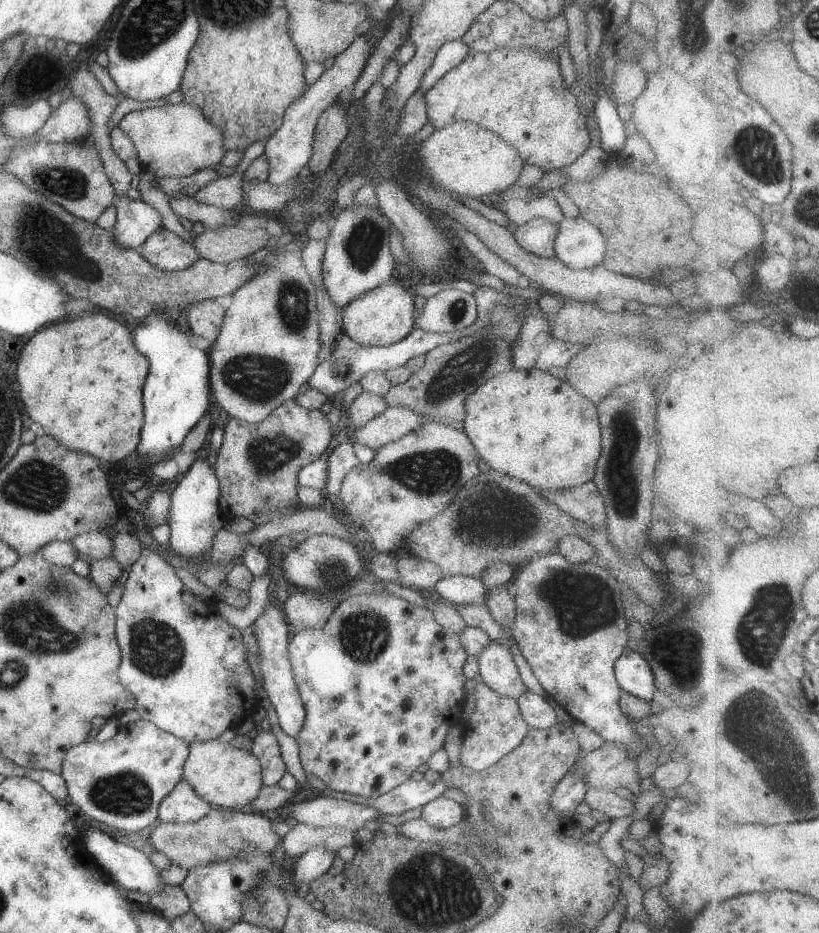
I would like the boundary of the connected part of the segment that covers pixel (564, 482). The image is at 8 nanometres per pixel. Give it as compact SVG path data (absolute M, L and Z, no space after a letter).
M539 369L496 374L470 392L464 400L463 432L475 447L479 460L490 470L517 478L538 490L570 489L591 481L600 453L600 428L597 409L583 398L567 380L559 380Z

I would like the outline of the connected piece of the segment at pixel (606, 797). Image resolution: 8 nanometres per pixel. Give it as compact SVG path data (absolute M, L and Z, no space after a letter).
M593 787L587 789L583 801L589 805L590 809L603 812L606 818L610 819L624 816L629 816L630 819L635 810L634 801L619 798L613 791L607 792Z

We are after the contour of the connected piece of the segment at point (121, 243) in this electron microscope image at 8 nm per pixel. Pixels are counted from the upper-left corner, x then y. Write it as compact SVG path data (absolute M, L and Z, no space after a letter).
M133 193L117 197L114 207L116 220L109 232L118 247L137 248L152 232L163 228L158 212Z

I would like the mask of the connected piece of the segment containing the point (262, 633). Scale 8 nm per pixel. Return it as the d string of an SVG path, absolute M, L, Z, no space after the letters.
M269 602L264 609L263 614L253 622L253 628L255 628L253 633L257 636L257 646L261 655L257 658L263 677L262 688L274 708L282 732L291 736L291 738L295 738L304 721L304 706L301 702L288 659L288 644L292 630L279 608L271 606L271 602Z

